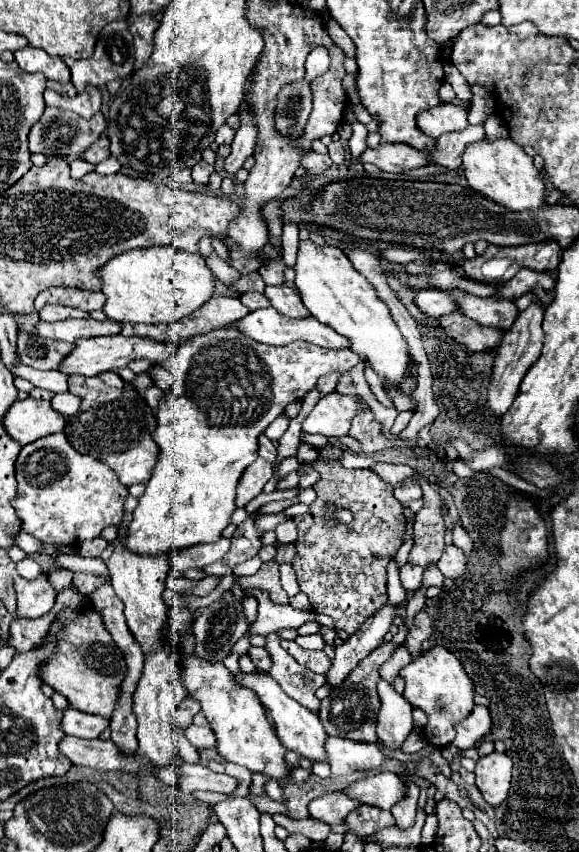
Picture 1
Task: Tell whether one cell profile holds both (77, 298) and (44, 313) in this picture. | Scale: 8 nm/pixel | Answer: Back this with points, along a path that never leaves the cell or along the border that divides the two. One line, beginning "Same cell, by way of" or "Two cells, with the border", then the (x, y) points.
Two cells, with the border (37, 311), (42, 309), (42, 307), (45, 307), (46, 305), (56, 304), (81, 309), (82, 311), (89, 312)

